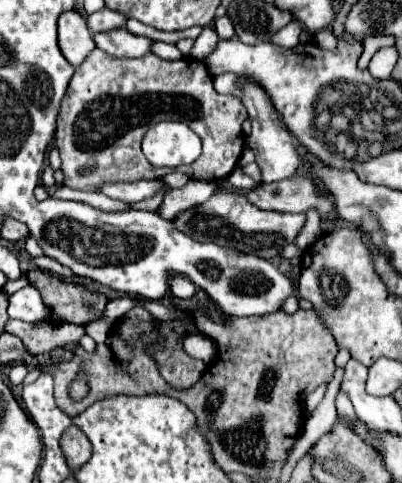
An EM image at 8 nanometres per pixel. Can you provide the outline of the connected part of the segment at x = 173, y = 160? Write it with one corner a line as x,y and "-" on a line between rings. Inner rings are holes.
180,121
156,123
142,139
142,153
156,167
190,165
198,159
200,149
200,137

